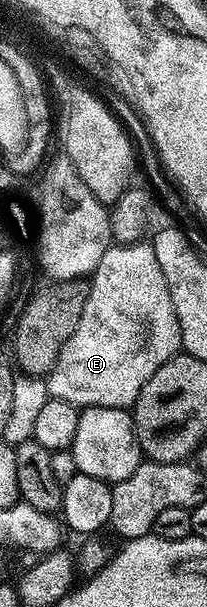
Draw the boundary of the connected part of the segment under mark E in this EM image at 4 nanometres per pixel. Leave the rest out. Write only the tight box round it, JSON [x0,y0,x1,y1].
[49,243,181,409]

